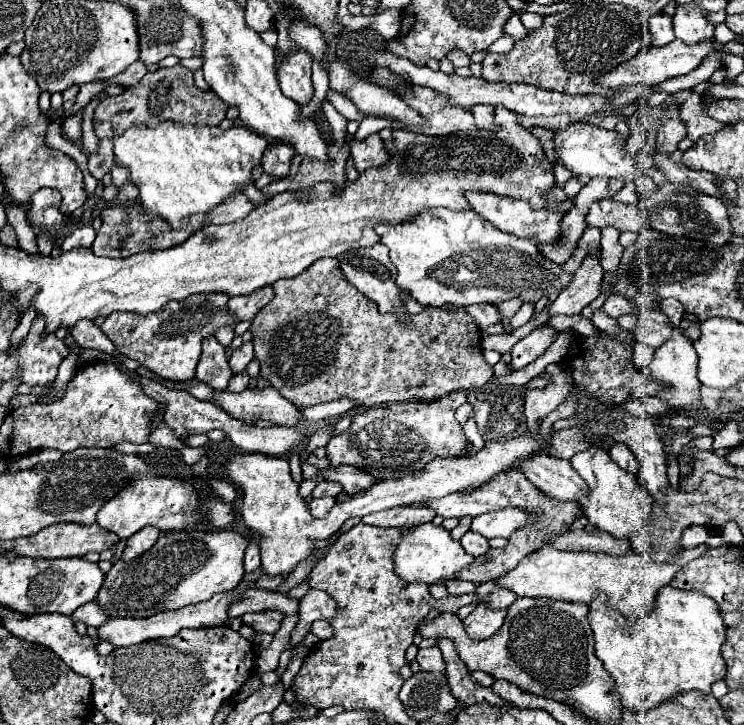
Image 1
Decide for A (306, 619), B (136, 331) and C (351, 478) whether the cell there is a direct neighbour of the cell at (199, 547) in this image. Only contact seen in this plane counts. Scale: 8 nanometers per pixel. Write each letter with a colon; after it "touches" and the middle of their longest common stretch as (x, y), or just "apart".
A: apart
B: apart
C: apart

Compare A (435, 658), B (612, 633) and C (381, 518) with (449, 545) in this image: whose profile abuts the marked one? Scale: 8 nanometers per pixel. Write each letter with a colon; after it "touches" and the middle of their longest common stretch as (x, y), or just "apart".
A: apart
B: apart
C: touches (415, 525)

